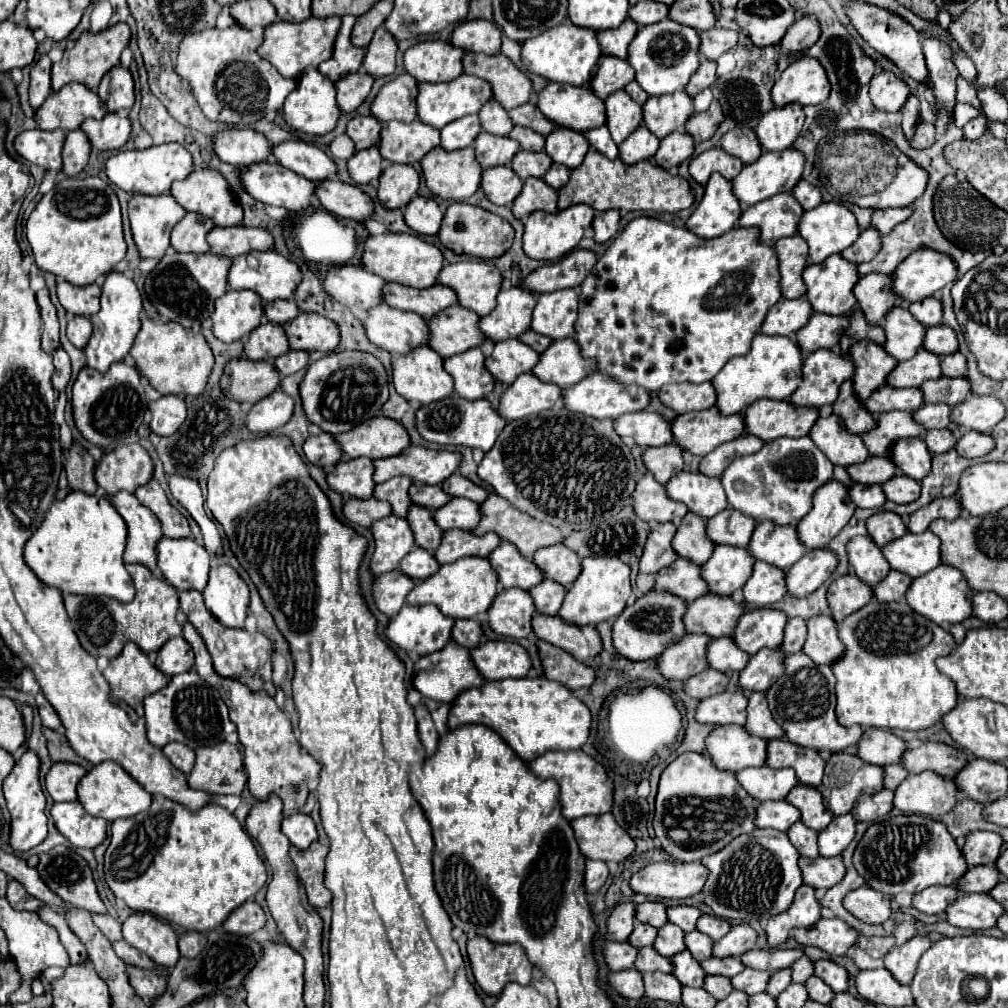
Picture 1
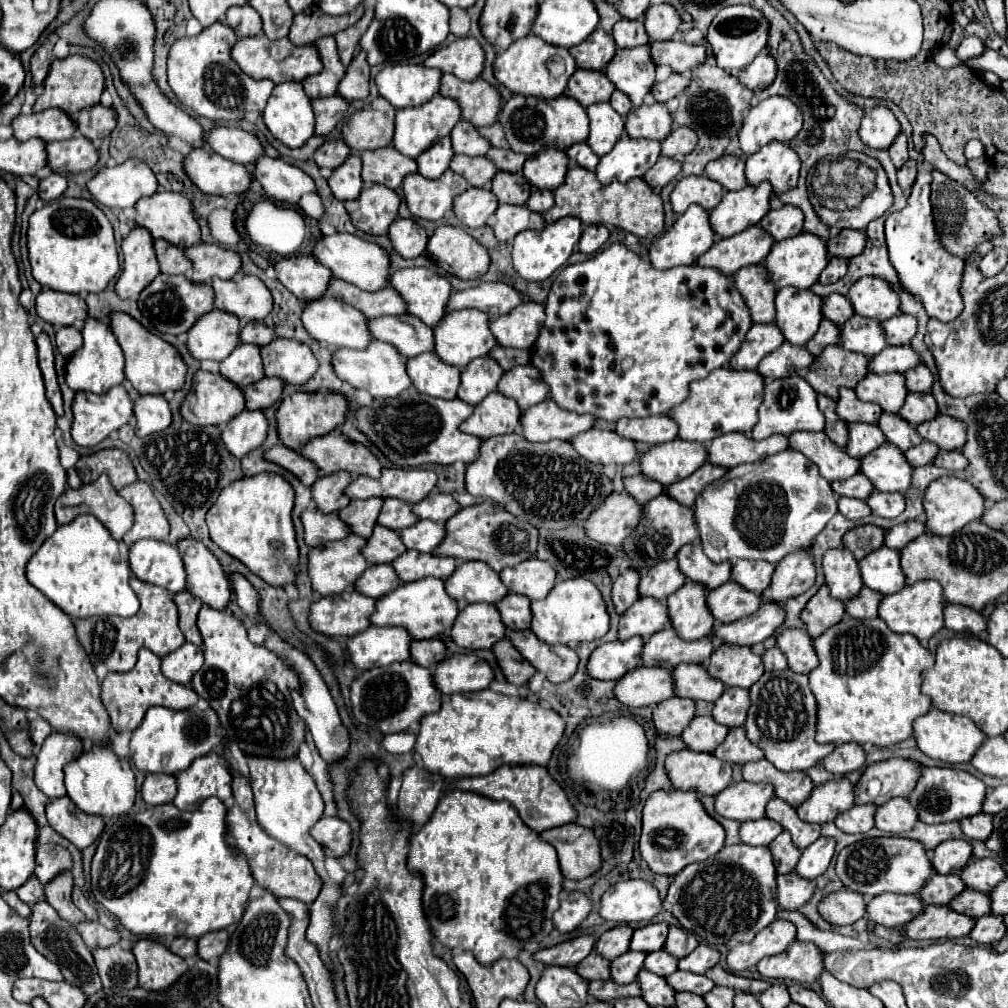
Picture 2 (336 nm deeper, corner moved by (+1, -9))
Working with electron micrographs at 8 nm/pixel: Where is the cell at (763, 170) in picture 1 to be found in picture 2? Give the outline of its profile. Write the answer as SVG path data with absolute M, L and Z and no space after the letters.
M769 182L759 186L745 186L737 192L725 192L719 206L709 212L711 230L717 234L717 238L729 238L753 224L759 224L759 220L769 210L771 192L773 190Z

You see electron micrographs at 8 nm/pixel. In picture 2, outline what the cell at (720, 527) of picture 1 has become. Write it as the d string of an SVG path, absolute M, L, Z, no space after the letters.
M687 544L677 552L679 570L687 576L687 580L703 584L705 590L715 590L731 578L731 564L713 564L705 558L703 548L699 544Z

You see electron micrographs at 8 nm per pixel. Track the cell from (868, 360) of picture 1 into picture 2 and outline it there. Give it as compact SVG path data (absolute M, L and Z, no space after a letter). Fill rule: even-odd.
M827 346L809 366L807 370L797 370L797 376L805 378L817 394L825 394L833 400L839 398L837 390L841 386L855 388L861 378L867 374L869 360L861 354L847 352L841 346ZM817 368L823 368L825 372L819 374Z

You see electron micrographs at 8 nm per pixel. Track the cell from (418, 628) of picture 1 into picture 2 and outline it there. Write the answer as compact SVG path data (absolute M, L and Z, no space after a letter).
M369 626L347 640L347 658L357 670L389 666L409 660L409 644L413 640L403 628Z

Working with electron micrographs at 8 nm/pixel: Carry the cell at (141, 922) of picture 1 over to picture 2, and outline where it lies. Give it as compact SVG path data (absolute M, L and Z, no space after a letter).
M149 938L135 942L133 954L137 958L139 986L145 990L167 990L189 968L181 956Z

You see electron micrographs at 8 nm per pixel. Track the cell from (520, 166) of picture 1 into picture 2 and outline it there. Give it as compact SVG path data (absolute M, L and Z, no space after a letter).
M497 172L491 182L491 192L497 196L499 204L525 204L531 188L521 174Z

